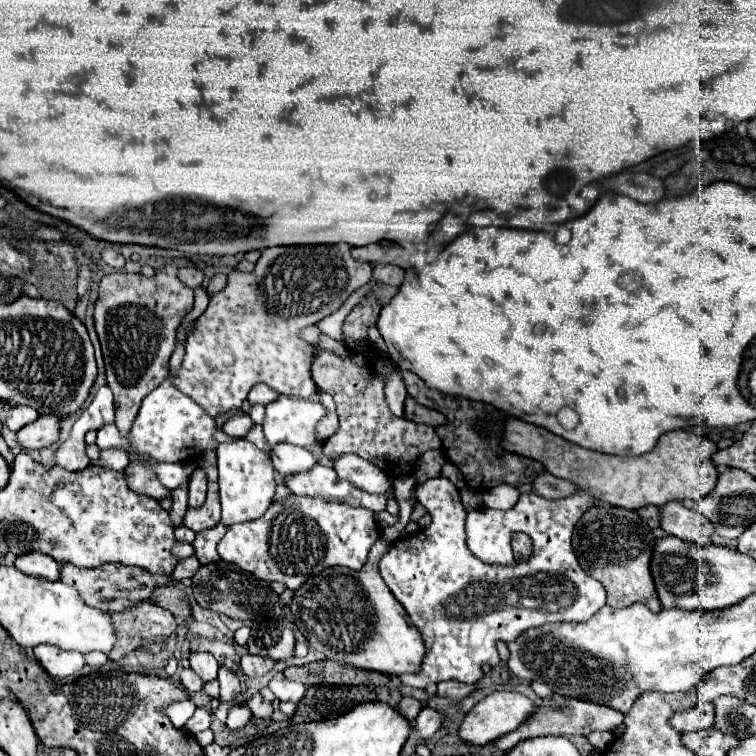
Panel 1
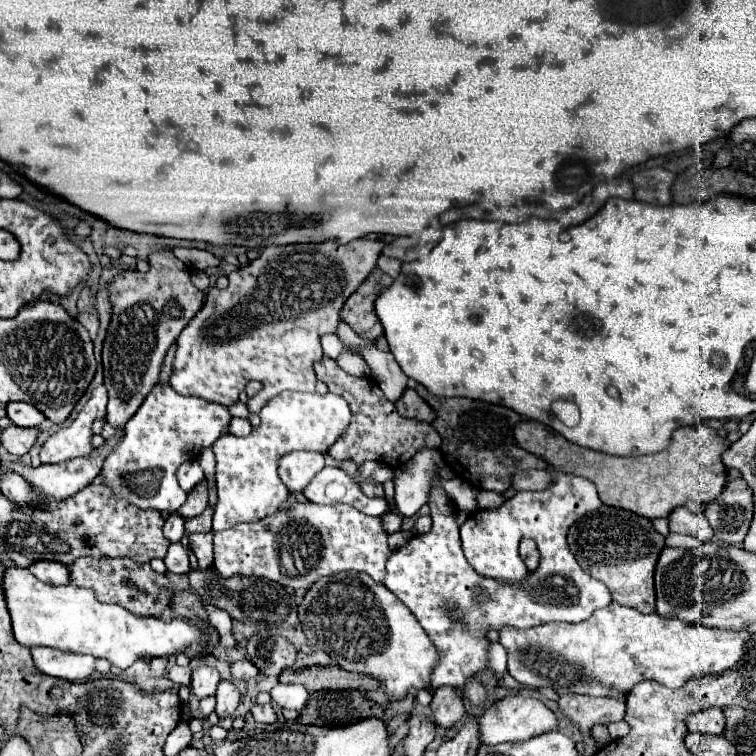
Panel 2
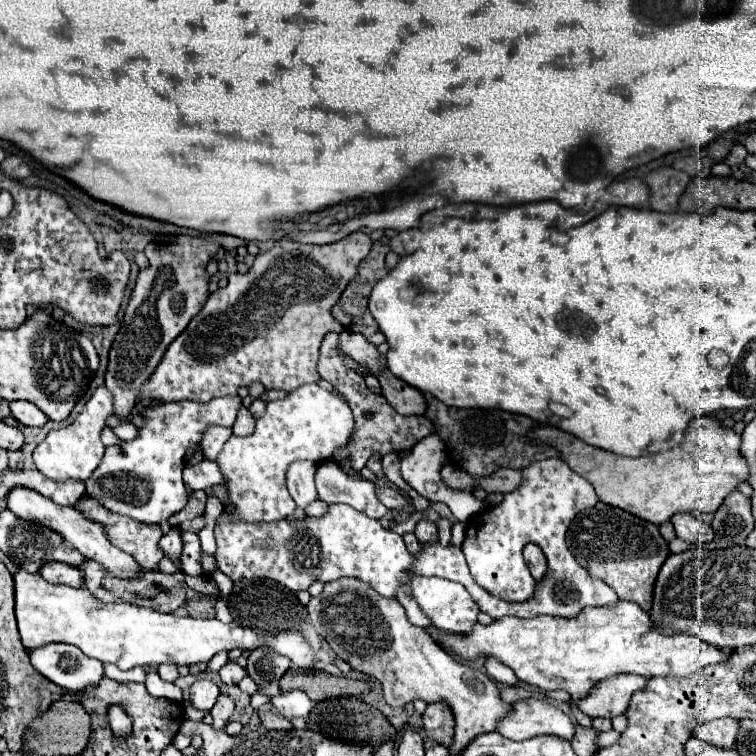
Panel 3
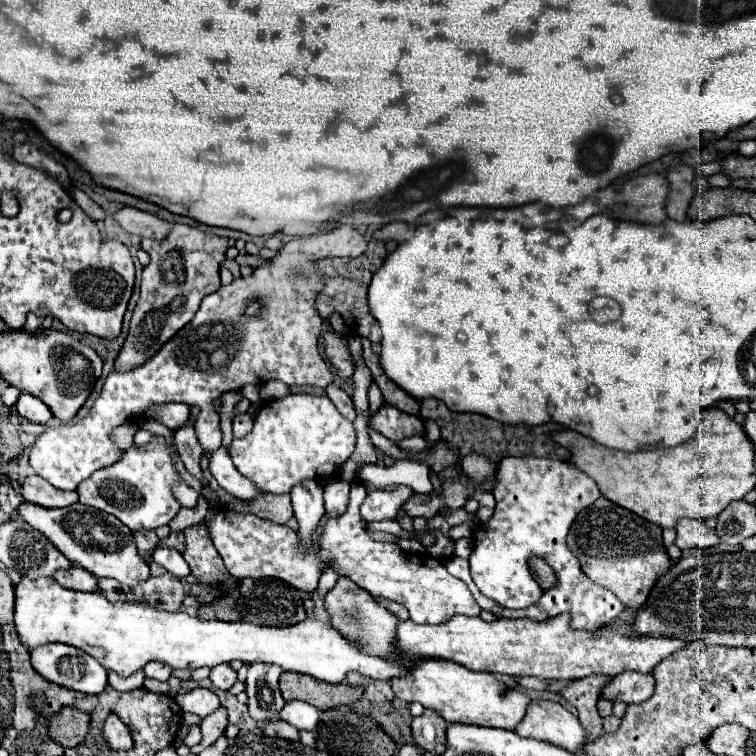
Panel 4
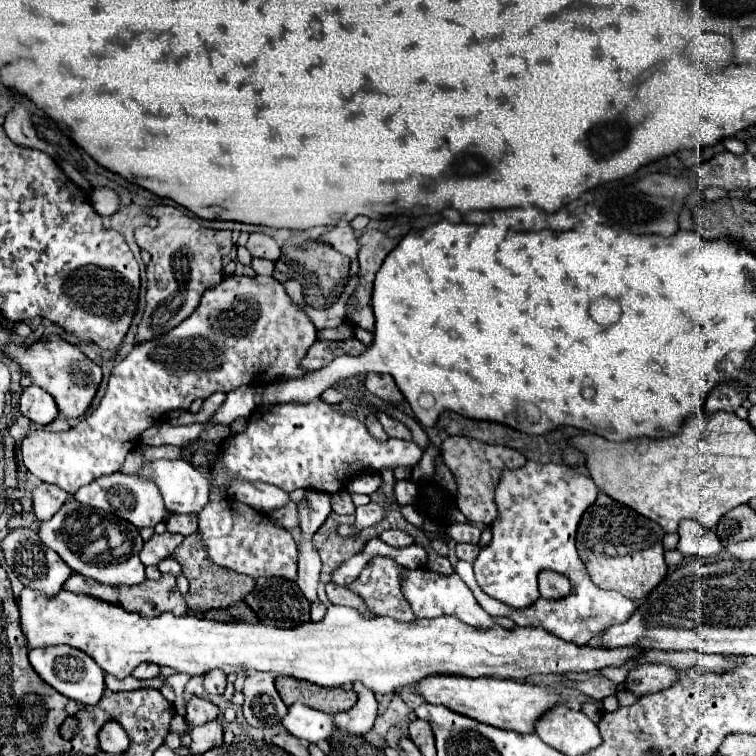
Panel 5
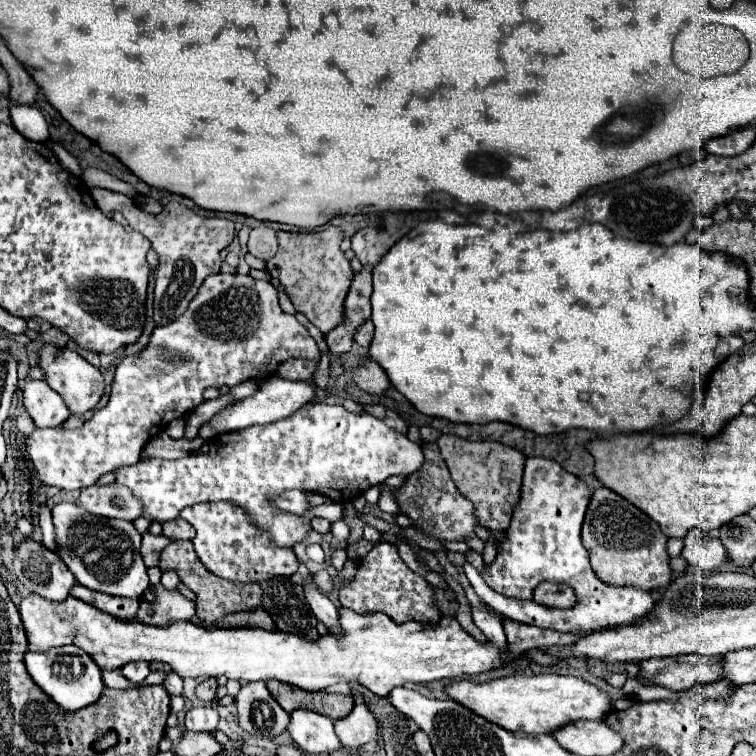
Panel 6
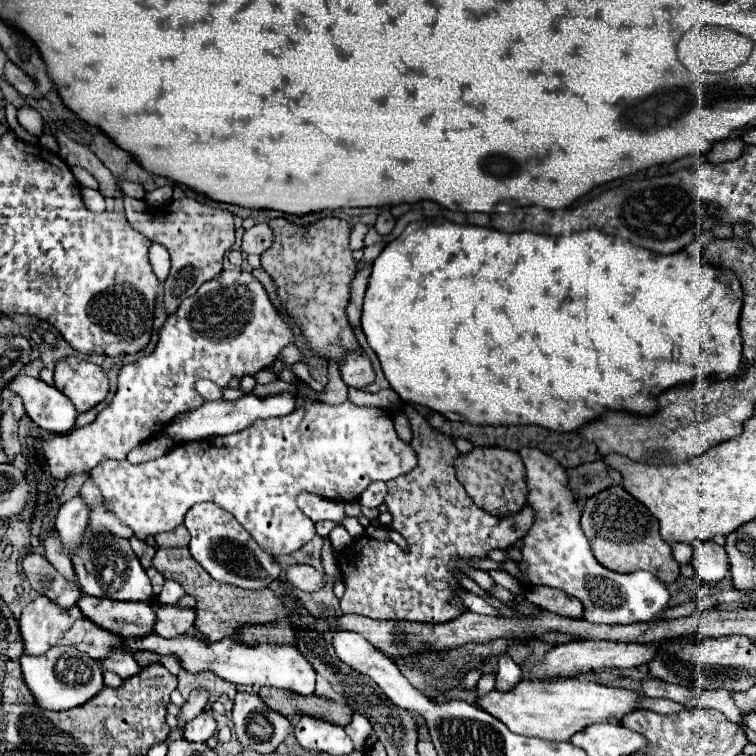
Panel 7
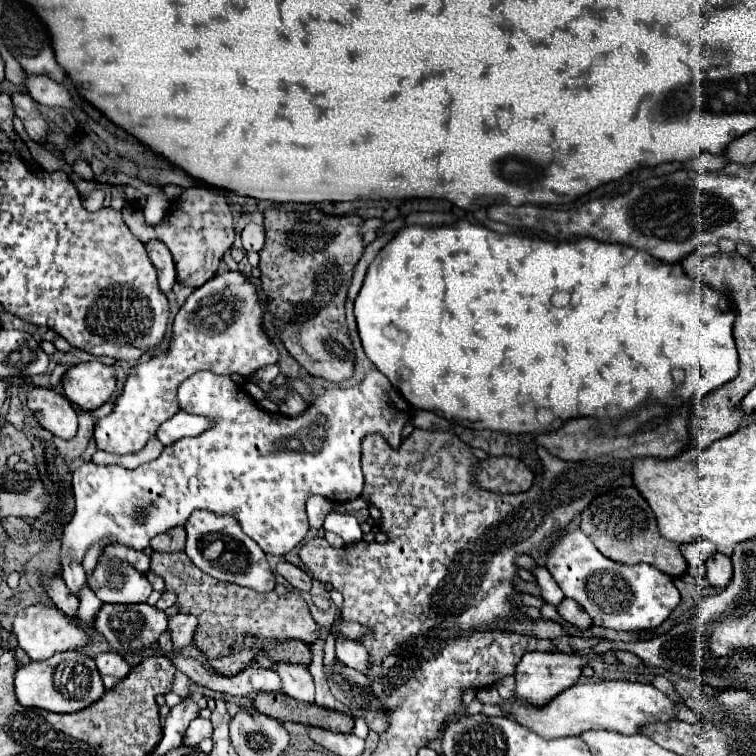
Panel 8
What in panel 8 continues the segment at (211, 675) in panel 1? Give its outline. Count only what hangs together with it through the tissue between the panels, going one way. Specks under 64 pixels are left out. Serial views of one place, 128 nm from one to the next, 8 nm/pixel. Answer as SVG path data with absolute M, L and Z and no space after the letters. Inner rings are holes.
M194 718L184 734L184 740L182 744L184 746L198 746L204 738L210 738L212 736L212 724L210 720L204 720L204 718Z

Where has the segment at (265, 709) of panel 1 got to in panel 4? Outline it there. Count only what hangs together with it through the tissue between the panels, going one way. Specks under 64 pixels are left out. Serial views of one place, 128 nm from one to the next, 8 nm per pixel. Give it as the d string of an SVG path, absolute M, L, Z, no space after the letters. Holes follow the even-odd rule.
M282 720L270 722L264 732L266 732L268 736L272 736L272 738L284 738L284 740L292 740L292 742L298 742L298 740L300 740L298 730L296 730L294 726L290 726L290 724L282 722Z

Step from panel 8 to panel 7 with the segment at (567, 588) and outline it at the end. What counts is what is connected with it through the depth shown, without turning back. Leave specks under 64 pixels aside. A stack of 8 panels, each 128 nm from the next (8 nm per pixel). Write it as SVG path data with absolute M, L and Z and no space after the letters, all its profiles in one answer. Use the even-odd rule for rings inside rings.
M522 448L520 458L526 466L526 478L528 478L528 504L536 510L536 522L524 536L524 546L521 548L523 556L519 568L526 574L527 582L534 586L544 585L552 588L570 588L570 594L576 596L584 604L584 620L596 622L596 624L634 624L634 622L652 622L652 620L662 620L664 610L668 608L670 602L670 592L662 580L652 576L652 572L638 570L632 574L618 574L614 570L608 570L600 566L594 560L594 552L590 548L588 538L584 536L580 528L580 510L578 504L572 500L572 494L566 484L566 472L564 468L544 454L538 448Z

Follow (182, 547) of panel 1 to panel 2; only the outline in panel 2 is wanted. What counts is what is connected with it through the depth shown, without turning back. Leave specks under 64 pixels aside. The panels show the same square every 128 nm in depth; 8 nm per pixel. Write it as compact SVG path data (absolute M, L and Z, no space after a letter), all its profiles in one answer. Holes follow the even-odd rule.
M170 544L168 554L164 558L164 564L166 564L168 572L174 572L174 574L188 574L190 572L188 554L182 548L182 544Z

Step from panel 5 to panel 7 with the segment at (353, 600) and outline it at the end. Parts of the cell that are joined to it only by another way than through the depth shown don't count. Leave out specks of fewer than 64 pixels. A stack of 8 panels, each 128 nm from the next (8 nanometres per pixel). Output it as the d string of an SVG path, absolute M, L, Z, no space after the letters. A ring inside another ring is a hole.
M292 564L286 568L288 582L302 590L302 592L314 592L320 590L324 584L324 574L318 572L314 566L304 566L304 564Z

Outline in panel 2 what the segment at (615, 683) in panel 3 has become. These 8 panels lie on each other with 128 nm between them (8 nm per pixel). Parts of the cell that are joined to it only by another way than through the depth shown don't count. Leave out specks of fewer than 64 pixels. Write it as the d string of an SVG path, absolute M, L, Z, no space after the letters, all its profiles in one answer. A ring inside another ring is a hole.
M580 694L560 696L560 708L572 718L572 722L580 728L584 736L588 736L594 724L610 724L624 718L626 700L620 698L590 698Z

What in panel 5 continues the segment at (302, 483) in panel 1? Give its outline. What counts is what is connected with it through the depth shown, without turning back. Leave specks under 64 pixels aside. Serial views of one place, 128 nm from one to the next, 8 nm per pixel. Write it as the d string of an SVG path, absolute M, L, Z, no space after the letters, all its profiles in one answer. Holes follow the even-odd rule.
M402 480L402 482L396 482L396 488L394 488L394 496L396 496L396 502L400 506L404 504L412 504L416 500L416 494L418 494L418 486L414 482L408 482L408 480ZM370 502L366 506L358 506L356 508L356 522L354 522L354 528L361 530L366 526L374 526L376 522L380 522L384 518L384 510L380 504L376 502Z

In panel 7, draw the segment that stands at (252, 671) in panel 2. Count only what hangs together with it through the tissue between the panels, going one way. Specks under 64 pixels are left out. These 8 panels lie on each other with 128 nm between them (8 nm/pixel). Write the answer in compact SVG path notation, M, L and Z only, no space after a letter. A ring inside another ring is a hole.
M194 690L186 704L178 712L178 728L184 728L190 720L194 720L206 706L208 702L208 692L206 690Z

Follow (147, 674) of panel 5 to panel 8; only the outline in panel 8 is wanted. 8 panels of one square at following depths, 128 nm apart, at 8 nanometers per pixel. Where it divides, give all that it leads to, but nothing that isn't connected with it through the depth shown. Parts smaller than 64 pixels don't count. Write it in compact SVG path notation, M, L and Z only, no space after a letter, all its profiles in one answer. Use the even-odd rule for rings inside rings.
M102 652L98 654L96 658L96 666L98 666L98 672L102 676L110 674L110 676L116 676L116 678L124 678L132 668L122 660L120 654L114 654L114 652Z

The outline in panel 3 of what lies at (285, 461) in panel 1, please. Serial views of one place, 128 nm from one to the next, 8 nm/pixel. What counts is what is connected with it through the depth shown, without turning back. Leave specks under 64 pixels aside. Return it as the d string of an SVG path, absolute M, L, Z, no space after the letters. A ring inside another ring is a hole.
M298 460L290 464L286 480L288 480L288 492L294 498L296 506L306 510L308 504L318 500L316 496L316 484L314 484L314 474L316 474L318 464L308 462L308 460Z

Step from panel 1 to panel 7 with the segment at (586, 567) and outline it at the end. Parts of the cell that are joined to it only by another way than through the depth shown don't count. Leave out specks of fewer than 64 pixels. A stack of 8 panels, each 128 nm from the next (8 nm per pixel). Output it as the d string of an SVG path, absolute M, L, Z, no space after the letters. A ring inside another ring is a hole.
M612 486L586 500L582 512L582 530L592 544L592 550L596 546L596 560L610 570L648 570L666 584L674 582L680 576L680 564L674 560L670 544L660 538L656 518L642 502L638 502L622 486Z

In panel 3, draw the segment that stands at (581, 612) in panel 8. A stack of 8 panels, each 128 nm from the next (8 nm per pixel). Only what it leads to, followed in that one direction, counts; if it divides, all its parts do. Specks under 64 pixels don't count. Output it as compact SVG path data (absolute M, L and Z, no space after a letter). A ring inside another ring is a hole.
M528 544L524 548L524 560L526 560L534 580L540 582L544 578L544 574L546 574L546 556L542 554L542 550L536 544Z

